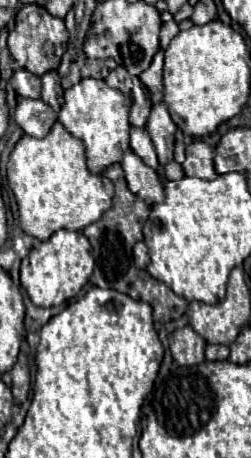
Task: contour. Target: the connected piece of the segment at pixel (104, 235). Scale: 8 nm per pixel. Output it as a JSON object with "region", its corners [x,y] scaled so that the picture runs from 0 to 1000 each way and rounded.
{"region":[[[446,358],[438,367],[414,371],[414,380],[462,402],[462,428],[454,428],[446,454],[375,493],[351,493],[335,502],[335,511],[351,515],[351,524],[367,533],[367,555],[375,555],[375,568],[382,568],[382,590],[367,598],[367,616],[398,629],[454,629],[454,633],[478,633],[478,638],[518,642],[518,646],[534,642],[534,651],[582,655],[614,677],[614,699],[622,703],[661,703],[661,699],[717,694],[741,681],[749,659],[725,646],[701,646],[669,624],[637,620],[629,611],[598,611],[598,603],[574,598],[574,590],[550,590],[534,581],[526,537],[550,524],[566,524],[566,485],[534,463],[542,428],[502,410],[502,389],[494,389],[486,362]]]}

